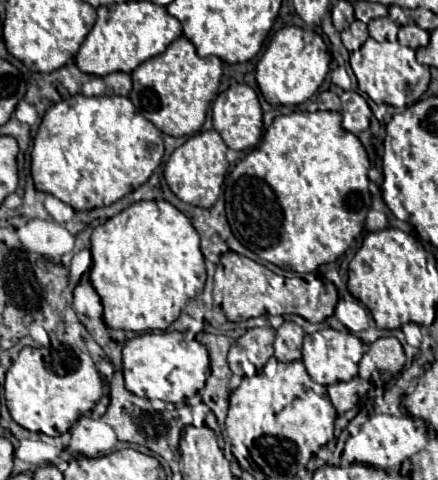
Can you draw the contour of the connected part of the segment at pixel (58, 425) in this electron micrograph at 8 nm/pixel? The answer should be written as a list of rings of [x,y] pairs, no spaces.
[[[24,347],[6,371],[3,389],[8,411],[18,425],[56,437],[66,433],[74,421],[96,407],[102,397],[102,377],[86,351],[64,349],[62,359],[52,349],[48,353],[46,349]]]

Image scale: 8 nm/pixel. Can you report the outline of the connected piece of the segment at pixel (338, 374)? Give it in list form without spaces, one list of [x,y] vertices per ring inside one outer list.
[[[322,329],[312,335],[304,337],[304,351],[302,351],[302,361],[308,369],[308,375],[320,383],[320,385],[332,385],[338,381],[350,381],[352,377],[358,375],[358,361],[364,355],[364,343],[352,335],[352,333],[342,333],[336,329]]]

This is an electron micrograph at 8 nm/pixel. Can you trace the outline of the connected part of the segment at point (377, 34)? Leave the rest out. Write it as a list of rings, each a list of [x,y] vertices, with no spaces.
[[[378,17],[368,23],[370,37],[376,41],[395,41],[397,40],[398,25],[390,21],[388,17]]]

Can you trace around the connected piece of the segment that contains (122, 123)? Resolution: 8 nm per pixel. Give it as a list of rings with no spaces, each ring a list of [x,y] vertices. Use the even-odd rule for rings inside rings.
[[[74,95],[66,101],[52,105],[46,111],[34,137],[32,179],[38,191],[58,197],[76,211],[90,211],[94,207],[108,207],[142,183],[146,183],[154,169],[162,163],[162,155],[162,133],[148,119],[136,113],[128,97]]]

